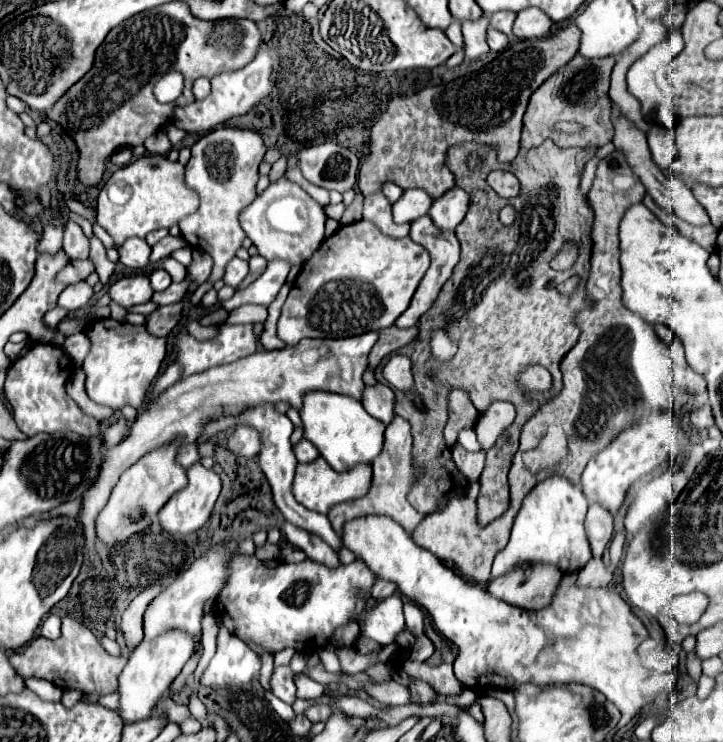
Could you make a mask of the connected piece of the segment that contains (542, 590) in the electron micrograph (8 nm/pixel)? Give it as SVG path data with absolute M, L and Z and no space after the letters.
M521 564L511 572L489 580L493 596L521 608L537 610L549 604L563 572L551 564Z

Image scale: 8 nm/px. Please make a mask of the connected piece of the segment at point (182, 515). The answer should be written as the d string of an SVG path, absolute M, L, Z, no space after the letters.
M201 464L191 466L187 488L183 488L181 492L175 492L175 496L171 496L159 512L161 528L167 530L169 534L181 534L181 536L197 532L199 528L203 528L209 522L211 510L213 510L213 504L215 504L219 492L221 492L221 478L213 470L205 470Z

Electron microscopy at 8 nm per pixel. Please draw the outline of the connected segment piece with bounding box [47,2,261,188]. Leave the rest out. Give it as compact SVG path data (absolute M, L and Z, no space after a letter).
M173 2L173 4L165 4L165 6L157 6L153 10L135 14L131 18L127 18L125 22L121 22L119 26L115 26L105 42L97 48L95 52L95 64L93 68L73 86L69 88L69 92L65 96L61 96L61 100L53 106L53 110L47 112L47 116L55 122L59 122L77 142L79 146L79 180L85 186L97 186L103 178L105 172L105 164L109 160L109 156L121 148L121 146L137 146L143 144L143 140L147 136L151 136L153 132L157 132L163 124L171 122L173 118L173 104L159 104L153 98L153 84L167 72L181 72L185 76L185 90L183 94L177 98L177 106L185 106L193 102L193 82L201 76L213 78L217 76L217 72L229 70L229 68L241 68L245 66L249 60L253 60L253 56L259 50L261 44L261 32L257 28L257 24L253 20L233 20L233 30L223 30L223 28L215 28L219 22L205 22L205 20L197 20L191 16L189 6L181 4L181 2Z

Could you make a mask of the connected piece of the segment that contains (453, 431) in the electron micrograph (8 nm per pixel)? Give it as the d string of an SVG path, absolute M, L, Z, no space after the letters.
M451 390L449 392L449 422L445 426L445 444L449 448L455 446L457 434L461 428L475 426L477 422L477 408L471 404L469 394L461 390Z

